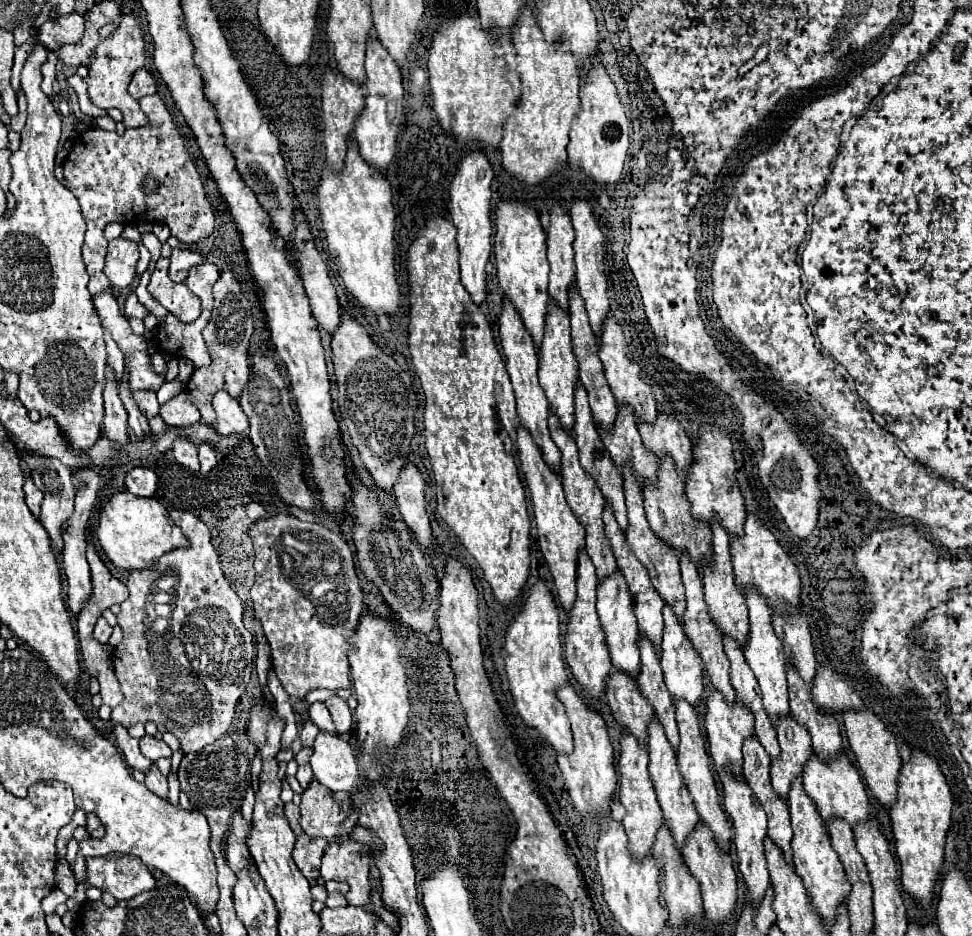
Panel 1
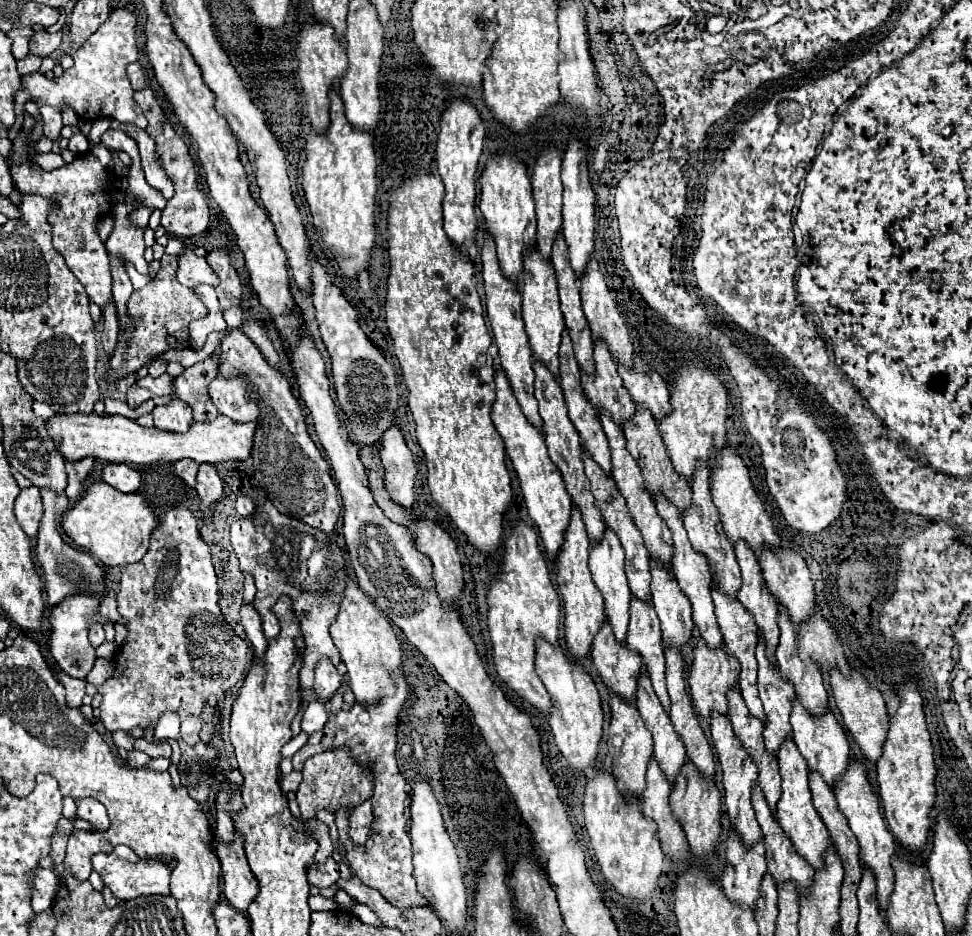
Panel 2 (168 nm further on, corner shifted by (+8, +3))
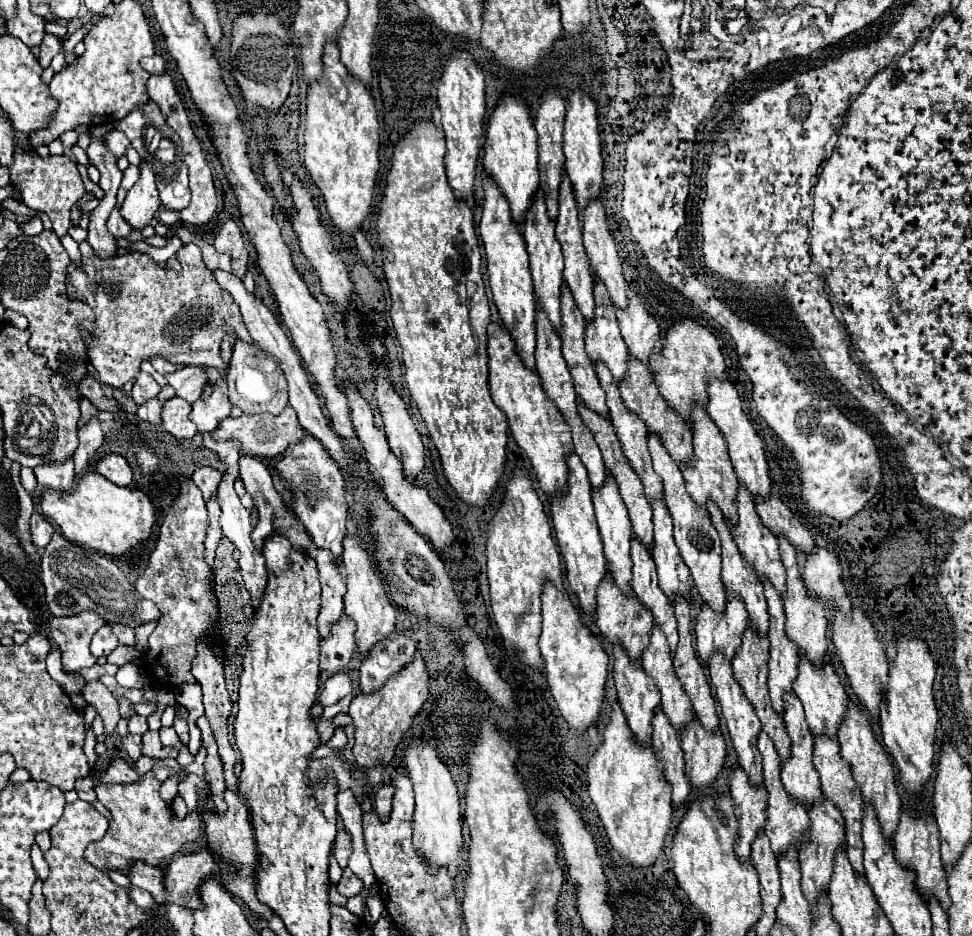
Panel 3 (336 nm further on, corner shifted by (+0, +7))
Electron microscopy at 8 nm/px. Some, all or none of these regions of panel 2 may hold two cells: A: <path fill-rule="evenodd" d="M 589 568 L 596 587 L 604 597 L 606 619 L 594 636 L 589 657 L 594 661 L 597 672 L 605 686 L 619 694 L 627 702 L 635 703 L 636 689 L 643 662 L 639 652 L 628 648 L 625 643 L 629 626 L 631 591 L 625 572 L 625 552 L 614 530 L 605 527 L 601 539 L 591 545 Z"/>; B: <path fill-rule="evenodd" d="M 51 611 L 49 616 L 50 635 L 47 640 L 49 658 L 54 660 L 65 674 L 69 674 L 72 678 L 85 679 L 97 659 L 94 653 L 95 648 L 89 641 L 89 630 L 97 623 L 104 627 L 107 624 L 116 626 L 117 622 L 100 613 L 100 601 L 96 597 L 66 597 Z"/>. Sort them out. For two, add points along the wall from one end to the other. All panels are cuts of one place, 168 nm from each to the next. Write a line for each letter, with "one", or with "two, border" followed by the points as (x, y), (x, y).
A: two, border (607, 620), (614, 636), (619, 641), (624, 642)
B: one

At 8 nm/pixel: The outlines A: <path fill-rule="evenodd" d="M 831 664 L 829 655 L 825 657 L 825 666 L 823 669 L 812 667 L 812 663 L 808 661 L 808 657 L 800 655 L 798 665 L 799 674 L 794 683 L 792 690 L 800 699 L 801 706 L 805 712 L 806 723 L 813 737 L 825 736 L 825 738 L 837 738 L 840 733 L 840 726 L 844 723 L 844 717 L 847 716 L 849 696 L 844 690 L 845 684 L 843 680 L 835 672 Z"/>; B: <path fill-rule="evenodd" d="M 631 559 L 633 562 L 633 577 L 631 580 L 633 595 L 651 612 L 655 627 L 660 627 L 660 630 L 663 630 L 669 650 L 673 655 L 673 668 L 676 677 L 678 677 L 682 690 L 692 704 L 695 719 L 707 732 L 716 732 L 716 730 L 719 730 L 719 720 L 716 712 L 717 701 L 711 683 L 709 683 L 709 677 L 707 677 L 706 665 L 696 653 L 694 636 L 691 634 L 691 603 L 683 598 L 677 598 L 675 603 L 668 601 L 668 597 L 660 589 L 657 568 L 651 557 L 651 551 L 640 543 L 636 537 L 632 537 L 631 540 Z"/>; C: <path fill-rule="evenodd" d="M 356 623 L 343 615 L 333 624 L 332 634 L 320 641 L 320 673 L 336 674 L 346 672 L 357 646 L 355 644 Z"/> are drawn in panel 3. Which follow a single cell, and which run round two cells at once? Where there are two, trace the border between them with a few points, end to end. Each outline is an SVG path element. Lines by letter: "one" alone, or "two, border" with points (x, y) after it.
A: one
B: two, border (673, 603), (673, 614), (678, 635), (673, 655)
C: one

